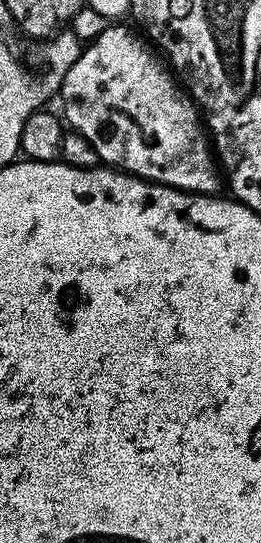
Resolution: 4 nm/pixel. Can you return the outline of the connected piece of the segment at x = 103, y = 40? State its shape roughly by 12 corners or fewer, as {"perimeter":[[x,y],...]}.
{"perimeter":[[109,27],[59,91],[110,168],[188,194],[223,178],[140,33]]}

